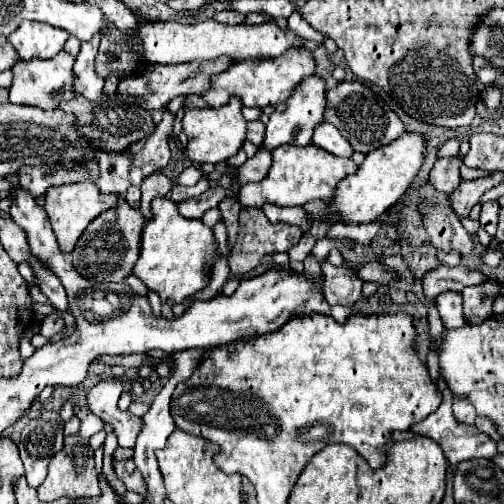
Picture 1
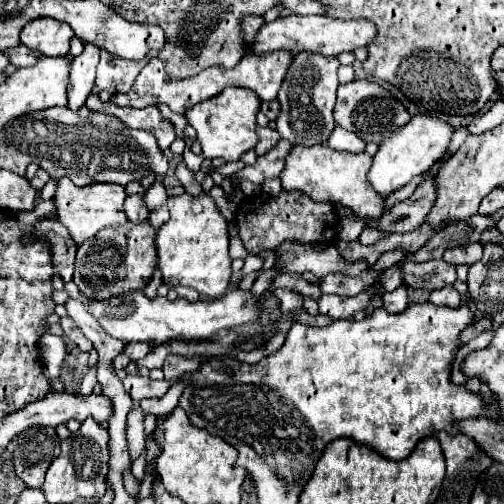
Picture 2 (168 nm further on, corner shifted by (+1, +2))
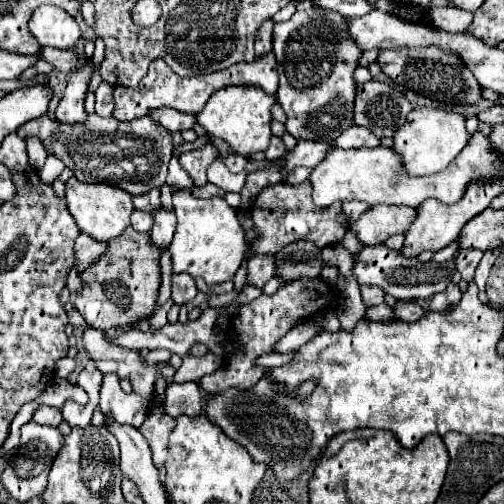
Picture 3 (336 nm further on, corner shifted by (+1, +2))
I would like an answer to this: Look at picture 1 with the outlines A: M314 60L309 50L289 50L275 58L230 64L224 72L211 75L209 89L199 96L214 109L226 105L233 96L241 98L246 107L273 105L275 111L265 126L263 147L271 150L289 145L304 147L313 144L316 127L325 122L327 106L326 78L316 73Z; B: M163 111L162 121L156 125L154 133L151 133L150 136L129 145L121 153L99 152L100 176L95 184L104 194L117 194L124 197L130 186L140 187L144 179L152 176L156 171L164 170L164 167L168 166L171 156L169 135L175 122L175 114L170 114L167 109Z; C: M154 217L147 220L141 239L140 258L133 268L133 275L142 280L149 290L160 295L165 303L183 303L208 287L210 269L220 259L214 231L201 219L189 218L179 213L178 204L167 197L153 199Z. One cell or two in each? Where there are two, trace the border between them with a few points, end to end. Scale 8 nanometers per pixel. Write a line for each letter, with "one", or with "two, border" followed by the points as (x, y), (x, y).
A: two, border (315, 73), (306, 76), (283, 102), (275, 106)
B: one
C: one

